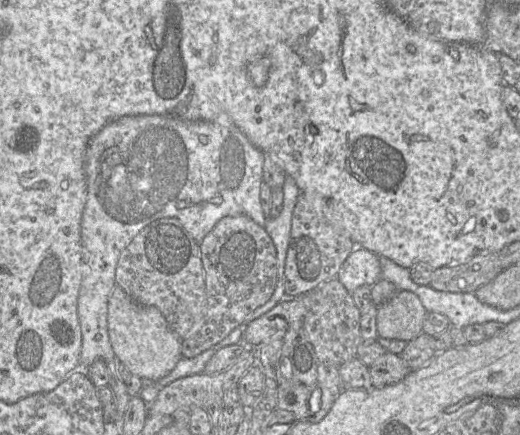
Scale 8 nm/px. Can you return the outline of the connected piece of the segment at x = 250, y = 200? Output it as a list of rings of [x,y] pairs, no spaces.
[[[220,114],[214,120],[186,120],[170,115],[133,115],[124,116],[105,125],[90,141],[85,156],[85,197],[82,211],[80,209],[80,238],[81,238],[81,283],[77,297],[77,312],[80,322],[82,344],[80,366],[85,370],[96,359],[113,361],[115,358],[110,344],[108,332],[108,301],[115,285],[115,268],[117,261],[132,239],[151,222],[160,218],[177,218],[195,242],[201,243],[204,237],[213,229],[216,223],[225,216],[245,215],[260,226],[264,226],[266,217],[260,199],[263,183],[262,173],[265,154],[255,147],[244,132],[232,121],[227,114]]]

